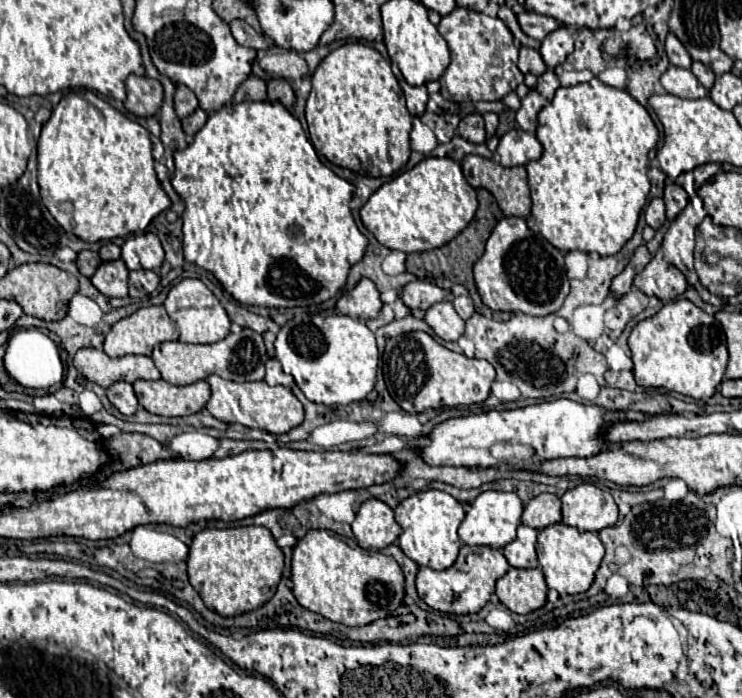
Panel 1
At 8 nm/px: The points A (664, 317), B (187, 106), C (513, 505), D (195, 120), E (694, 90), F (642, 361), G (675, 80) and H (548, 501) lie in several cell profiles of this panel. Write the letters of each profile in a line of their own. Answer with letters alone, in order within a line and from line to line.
A F
B
C
D
E G
H

